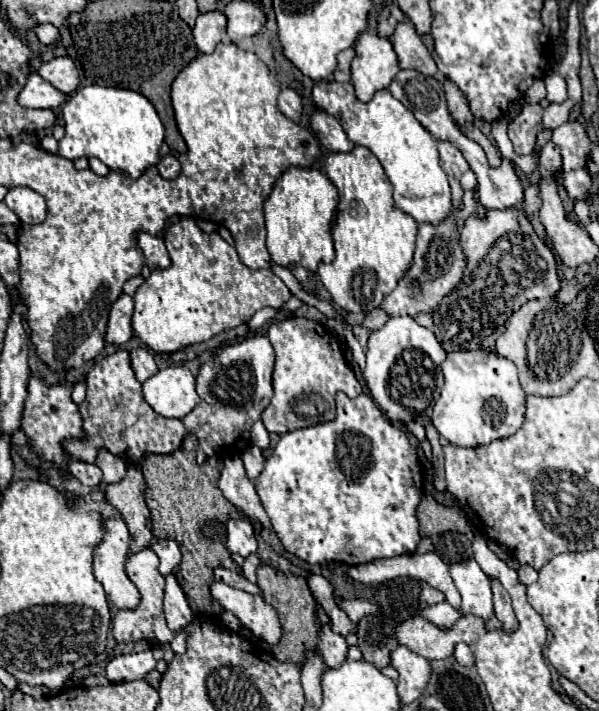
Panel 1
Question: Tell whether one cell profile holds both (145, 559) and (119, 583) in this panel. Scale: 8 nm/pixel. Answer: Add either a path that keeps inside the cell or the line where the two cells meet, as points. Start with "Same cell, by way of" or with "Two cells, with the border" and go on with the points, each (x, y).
Two cells, with the border (118, 610), (134, 610), (142, 599), (140, 591), (132, 580), (128, 578), (125, 569), (130, 552)

